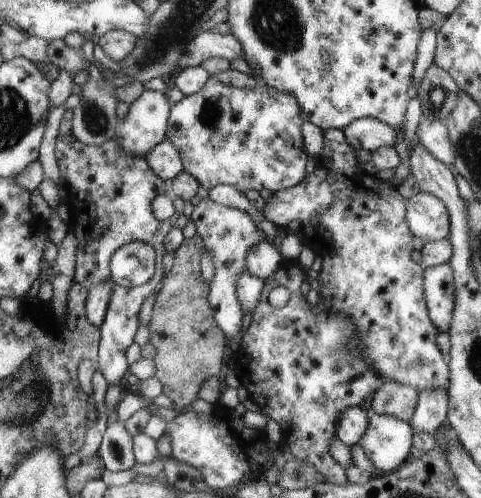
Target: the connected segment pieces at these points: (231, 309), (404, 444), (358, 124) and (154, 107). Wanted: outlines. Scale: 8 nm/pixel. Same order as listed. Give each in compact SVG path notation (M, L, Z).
M207 198L201 200L198 206L193 208L189 216L195 222L197 234L204 243L205 250L213 258L214 276L209 284L208 302L212 307L217 325L224 331L228 341L236 338L242 330L242 318L245 312L242 310L236 283L241 273L246 272L246 255L256 243L266 239L266 234L256 225L248 212L227 207Z
M370 412L369 425L359 445L376 474L390 473L406 462L413 445L413 435L409 422Z
M360 117L343 129L348 144L356 151L373 152L384 145L394 145L398 130L374 117Z
M143 90L142 95L129 106L125 118L120 120L116 131L116 137L120 139L119 147L129 153L146 156L156 144L167 138L170 109L171 105L165 93Z

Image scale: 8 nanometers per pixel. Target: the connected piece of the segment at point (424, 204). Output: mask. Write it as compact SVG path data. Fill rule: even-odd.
M420 191L407 200L406 220L413 235L425 243L448 238L451 231L448 209L433 194Z

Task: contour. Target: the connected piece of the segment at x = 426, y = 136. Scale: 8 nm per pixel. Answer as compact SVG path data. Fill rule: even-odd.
M422 118L417 127L417 138L440 162L452 165L455 161L445 122Z

